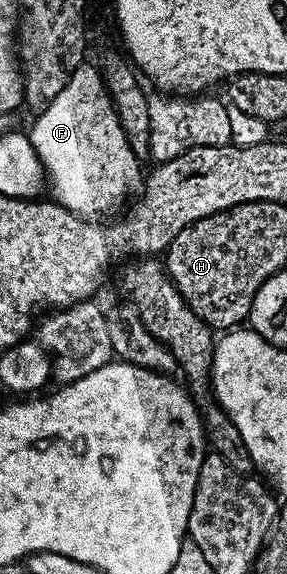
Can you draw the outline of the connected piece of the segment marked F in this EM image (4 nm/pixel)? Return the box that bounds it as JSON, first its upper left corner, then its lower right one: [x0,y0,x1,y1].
[28,62,139,218]

